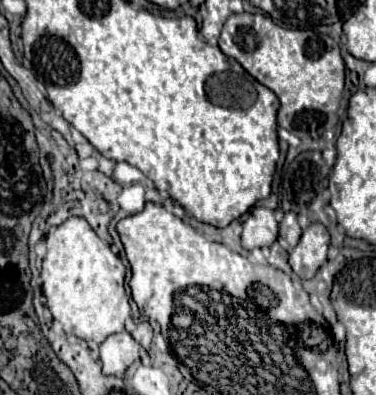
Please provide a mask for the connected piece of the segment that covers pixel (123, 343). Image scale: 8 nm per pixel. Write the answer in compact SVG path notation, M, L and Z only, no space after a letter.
M129 332L111 334L101 344L101 362L103 362L103 374L123 374L137 358L139 358L141 344L131 338Z

